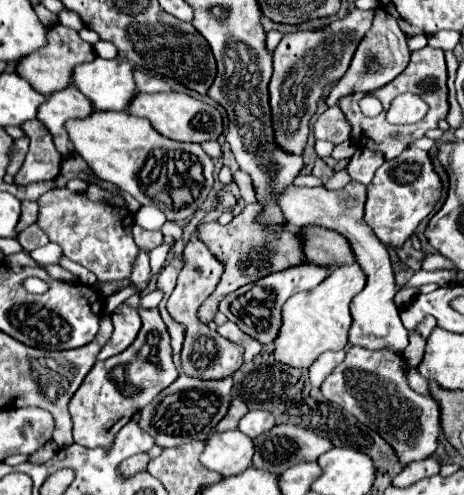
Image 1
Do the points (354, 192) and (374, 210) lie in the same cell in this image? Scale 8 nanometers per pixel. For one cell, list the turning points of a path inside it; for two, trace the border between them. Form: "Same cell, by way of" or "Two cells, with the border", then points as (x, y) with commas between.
Two cells, with the border (367, 185), (367, 201), (365, 204), (364, 211), (365, 222), (367, 222), (367, 224), (373, 229), (375, 236), (377, 236), (377, 238), (391, 251)

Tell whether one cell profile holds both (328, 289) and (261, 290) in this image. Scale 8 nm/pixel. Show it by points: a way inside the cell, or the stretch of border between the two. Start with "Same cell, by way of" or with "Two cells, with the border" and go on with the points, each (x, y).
Two cells, with the border (274, 343), (282, 326), (283, 304), (293, 294), (312, 290), (315, 286), (321, 284), (332, 272), (332, 267)

